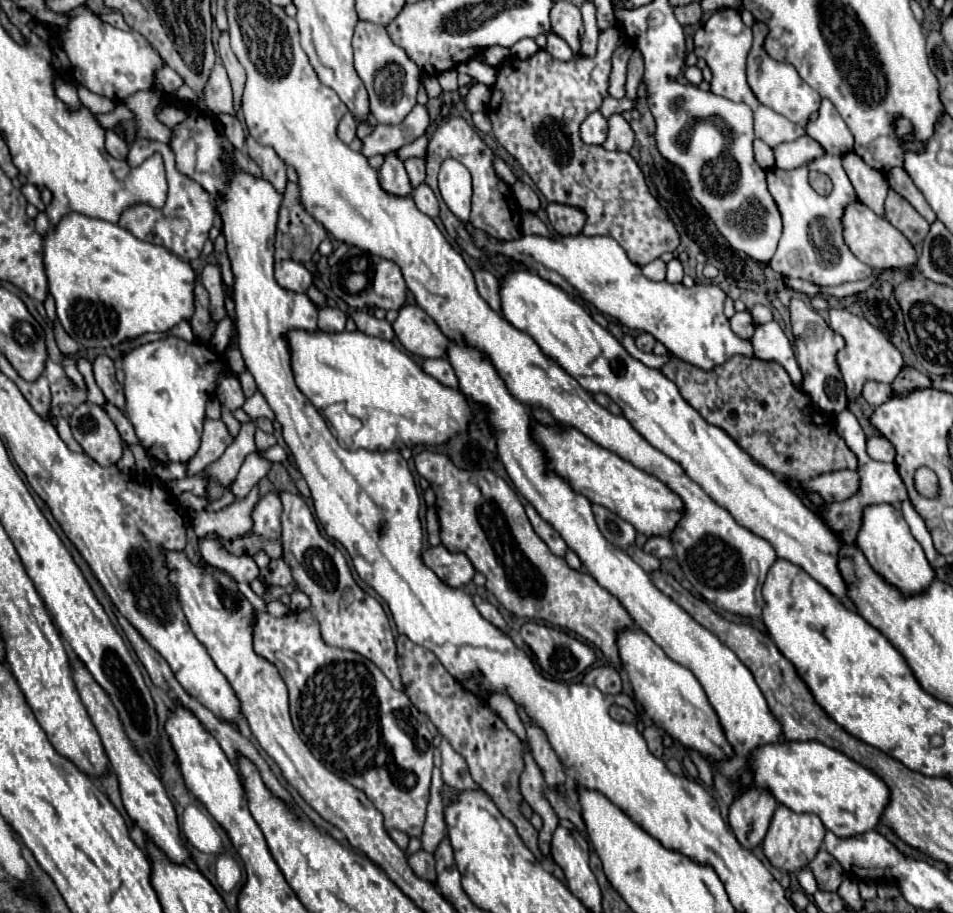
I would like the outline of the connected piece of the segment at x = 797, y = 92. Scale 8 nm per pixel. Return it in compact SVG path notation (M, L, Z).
M755 23L753 25L753 47L749 51L749 57L747 57L747 83L751 87L751 91L755 93L755 97L769 109L773 109L775 113L787 117L789 121L797 123L797 125L807 125L807 119L813 111L819 109L819 103L821 103L821 95L803 83L803 79L799 77L799 73L795 71L793 65L789 63L779 63L775 59L771 59L767 55L767 51L763 49L763 43L765 43L765 37L767 37L769 29L765 23Z

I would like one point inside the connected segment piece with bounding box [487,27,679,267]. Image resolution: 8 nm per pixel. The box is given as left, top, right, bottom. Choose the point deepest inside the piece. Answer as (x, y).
(541, 102)

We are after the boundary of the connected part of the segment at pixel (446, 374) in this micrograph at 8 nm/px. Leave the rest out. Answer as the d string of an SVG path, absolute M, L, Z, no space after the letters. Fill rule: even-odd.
M425 359L423 371L429 373L431 377L435 377L439 383L443 383L447 387L453 387L453 389L459 387L457 375L455 375L455 371L453 371L453 367L447 359Z

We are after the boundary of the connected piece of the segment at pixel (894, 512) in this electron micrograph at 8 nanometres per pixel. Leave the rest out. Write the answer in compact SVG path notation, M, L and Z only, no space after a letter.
M889 503L867 505L863 509L861 527L857 533L857 545L861 547L861 551L865 553L865 557L873 565L873 569L877 573L881 573L891 585L897 585L907 595L921 593L925 587L929 587L929 583L935 577L921 545L911 535L901 511Z

